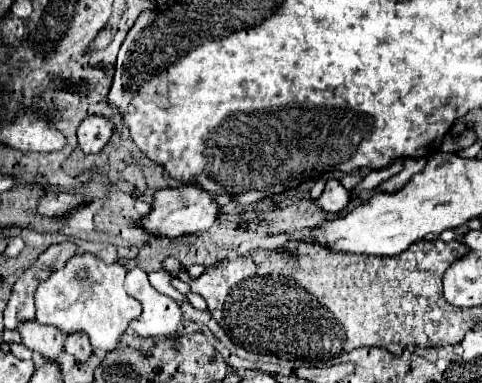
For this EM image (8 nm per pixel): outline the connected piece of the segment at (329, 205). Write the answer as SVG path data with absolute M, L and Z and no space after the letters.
M331 178L327 184L325 184L325 190L321 194L319 200L315 200L317 206L321 206L323 210L327 212L341 212L351 200L351 194L349 190L343 188L343 184L335 178Z

